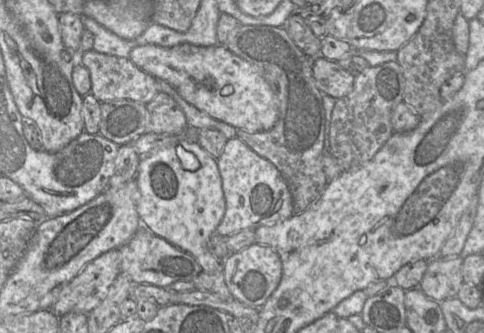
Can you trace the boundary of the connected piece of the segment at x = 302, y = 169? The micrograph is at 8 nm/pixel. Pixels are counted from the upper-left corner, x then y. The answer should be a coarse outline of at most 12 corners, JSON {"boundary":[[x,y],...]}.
{"boundary":[[239,25],[224,46],[278,99],[237,136],[275,165],[304,212],[327,187],[314,59],[282,27]]}

